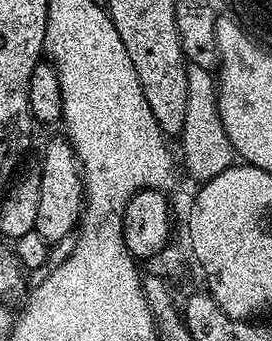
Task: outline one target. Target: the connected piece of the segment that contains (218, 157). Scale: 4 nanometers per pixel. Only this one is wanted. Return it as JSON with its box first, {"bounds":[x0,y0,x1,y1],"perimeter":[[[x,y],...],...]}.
{"bounds":[177,62,237,184],"perimeter":[[[187,62],[187,75],[185,76],[185,124],[183,131],[177,135],[177,142],[183,149],[181,166],[187,169],[189,177],[195,184],[202,184],[213,180],[213,176],[221,176],[230,166],[236,165],[237,155],[229,135],[225,132],[225,124],[221,124],[219,115],[219,92],[217,78],[214,73],[197,64]]]}

